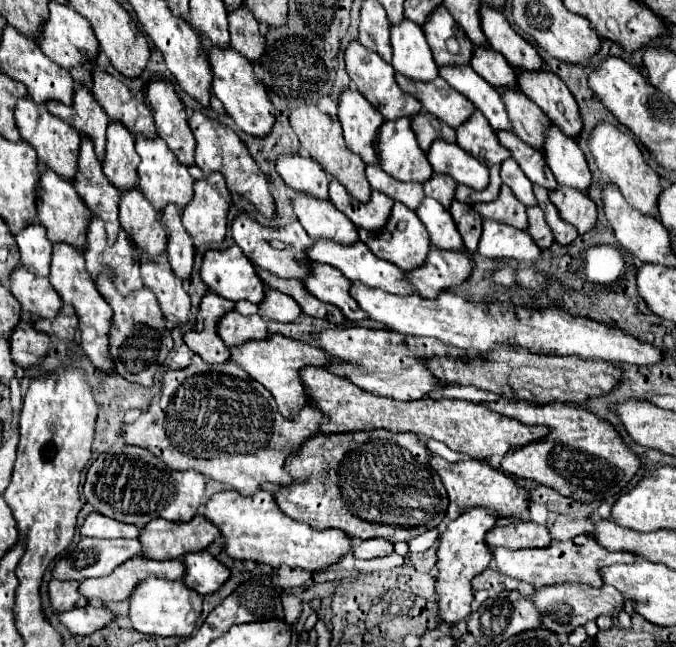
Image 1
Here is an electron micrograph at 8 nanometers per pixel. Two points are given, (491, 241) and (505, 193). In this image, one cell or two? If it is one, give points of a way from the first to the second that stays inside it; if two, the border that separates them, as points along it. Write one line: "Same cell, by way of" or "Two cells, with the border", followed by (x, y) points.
Two cells, with the border (483, 219), (501, 222), (502, 224), (507, 224), (512, 228), (527, 231)

